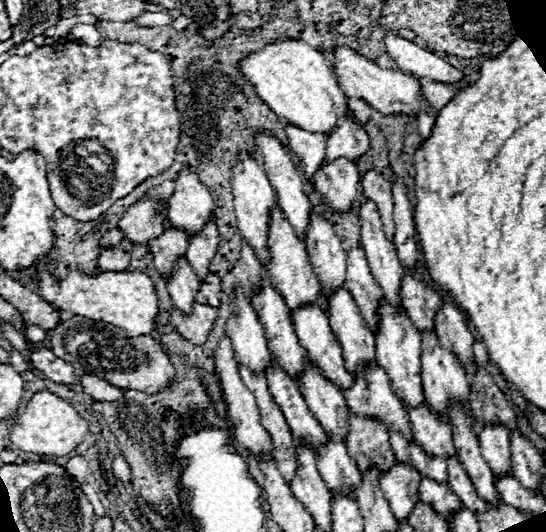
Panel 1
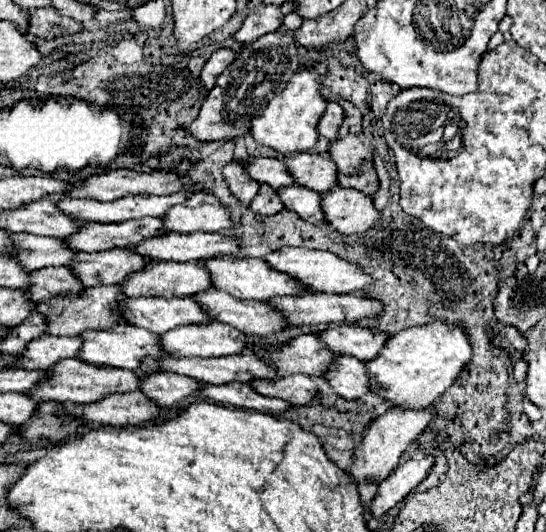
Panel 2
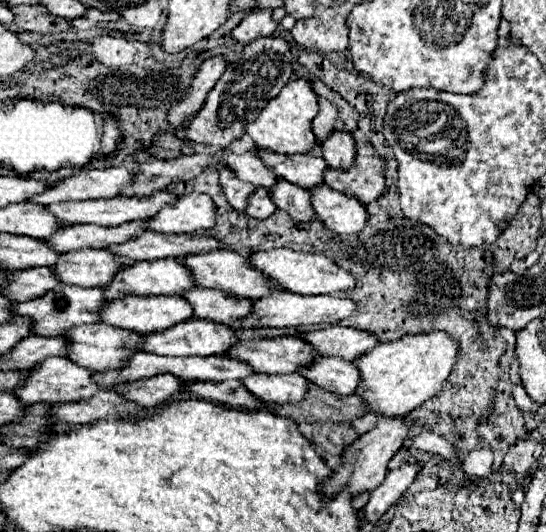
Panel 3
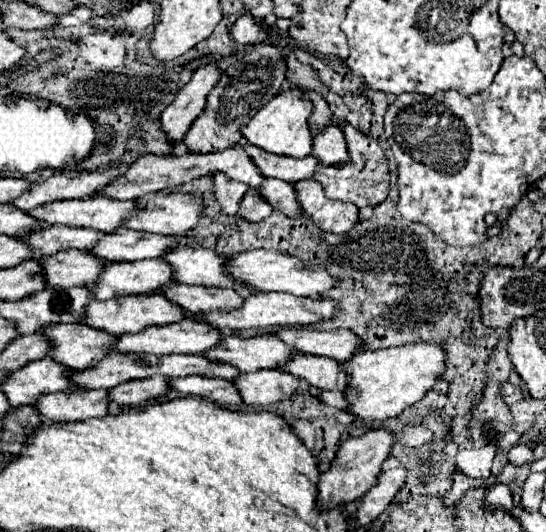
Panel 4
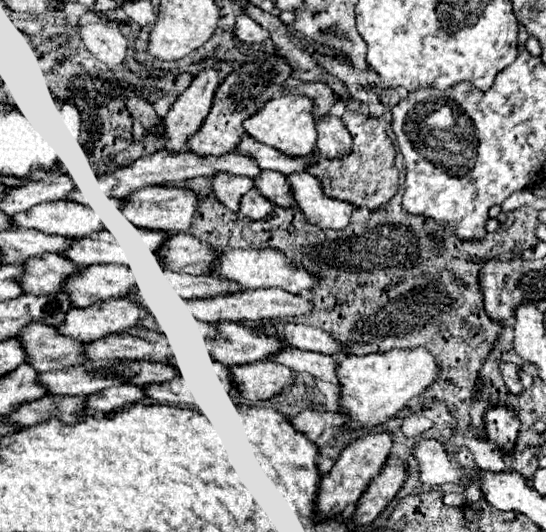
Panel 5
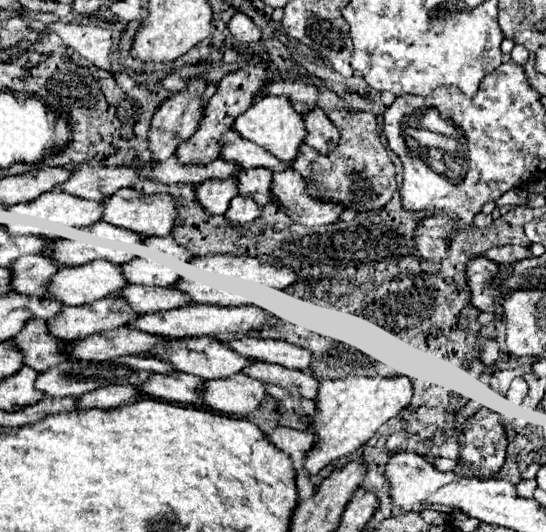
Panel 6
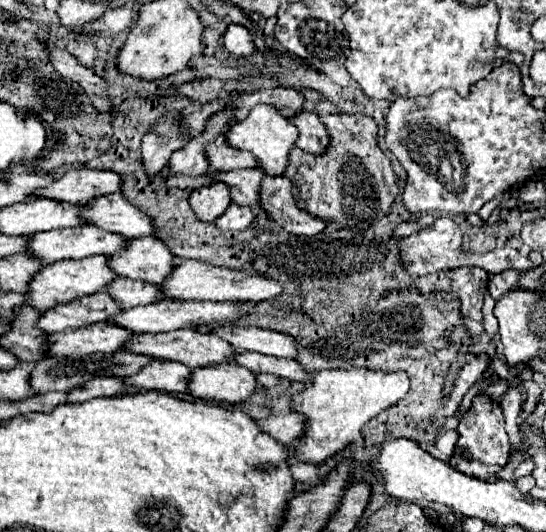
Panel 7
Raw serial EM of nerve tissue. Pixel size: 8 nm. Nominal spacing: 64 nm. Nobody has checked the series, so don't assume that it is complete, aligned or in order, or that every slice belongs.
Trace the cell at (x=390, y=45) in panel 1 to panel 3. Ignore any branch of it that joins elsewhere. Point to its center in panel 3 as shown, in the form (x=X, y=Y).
(x=397, y=482)

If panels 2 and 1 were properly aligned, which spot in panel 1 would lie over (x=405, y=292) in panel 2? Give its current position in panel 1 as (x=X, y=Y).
(x=249, y=134)

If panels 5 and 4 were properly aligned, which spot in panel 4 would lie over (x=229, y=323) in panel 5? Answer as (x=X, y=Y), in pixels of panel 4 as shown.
(x=217, y=330)

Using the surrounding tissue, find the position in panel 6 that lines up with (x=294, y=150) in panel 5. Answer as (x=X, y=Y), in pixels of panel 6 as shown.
(x=288, y=149)

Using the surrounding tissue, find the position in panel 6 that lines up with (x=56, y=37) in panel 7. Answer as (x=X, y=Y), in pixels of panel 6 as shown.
(x=59, y=28)

